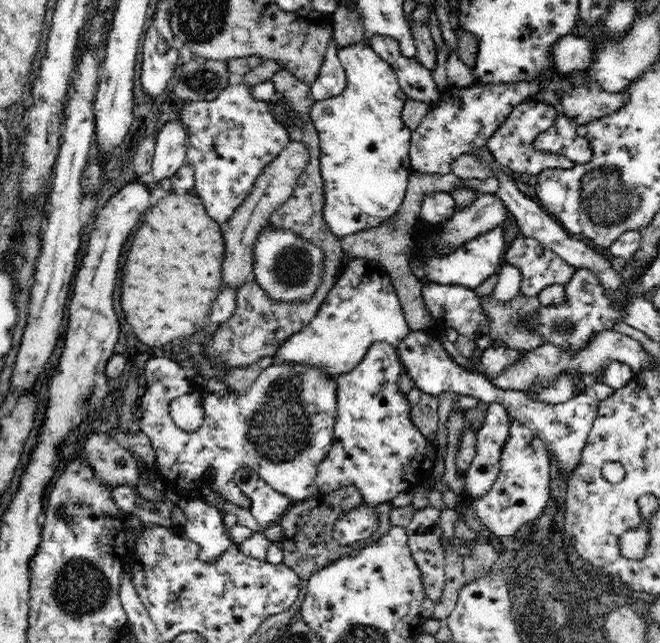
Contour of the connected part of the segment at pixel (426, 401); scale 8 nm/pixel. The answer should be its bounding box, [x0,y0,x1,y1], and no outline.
[411,393,439,442]

